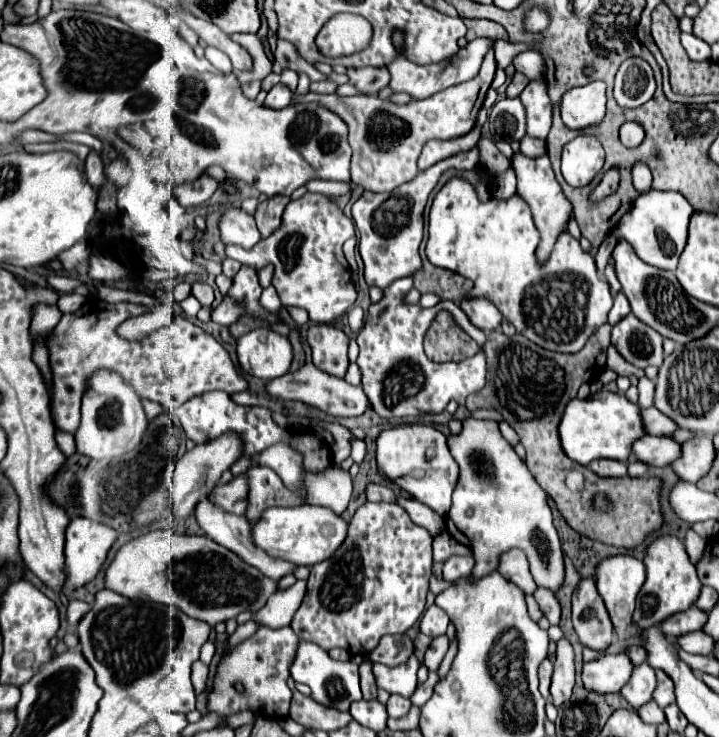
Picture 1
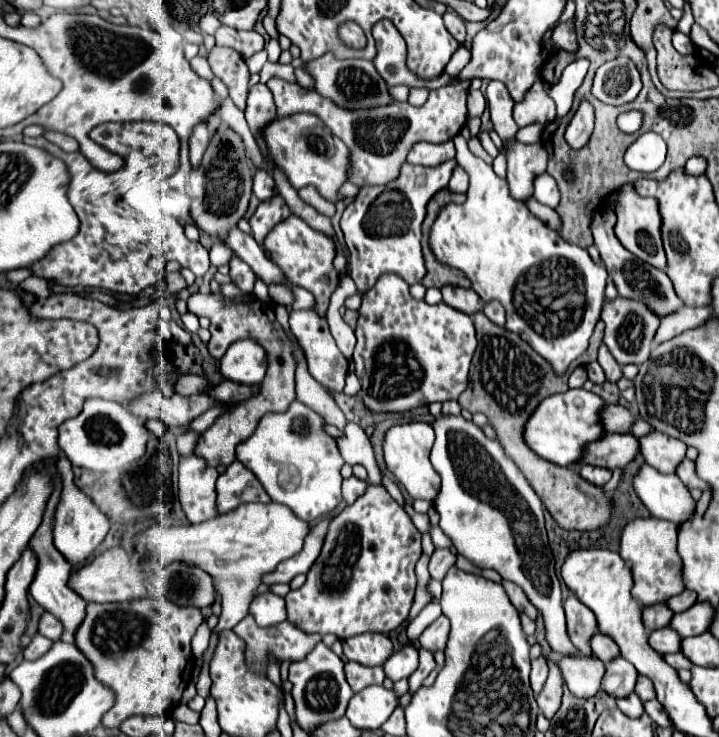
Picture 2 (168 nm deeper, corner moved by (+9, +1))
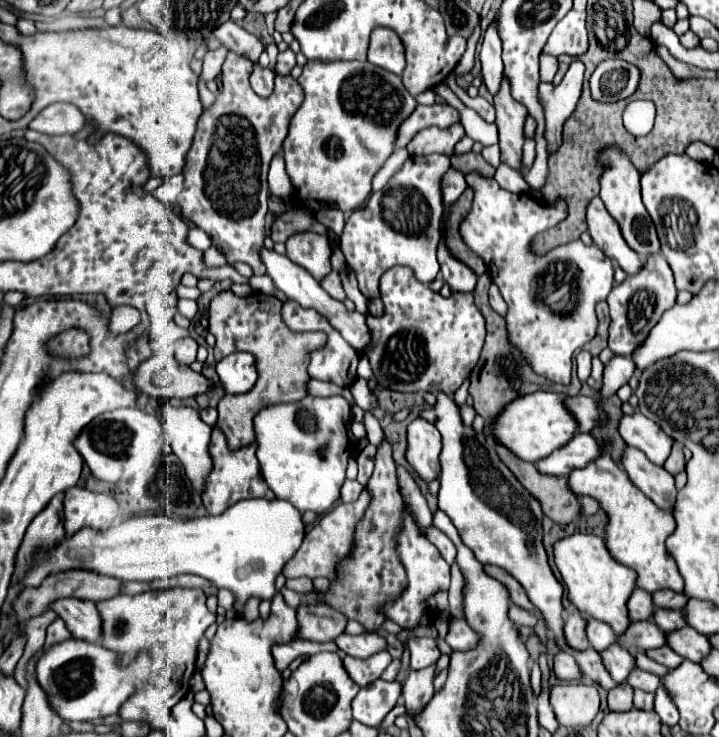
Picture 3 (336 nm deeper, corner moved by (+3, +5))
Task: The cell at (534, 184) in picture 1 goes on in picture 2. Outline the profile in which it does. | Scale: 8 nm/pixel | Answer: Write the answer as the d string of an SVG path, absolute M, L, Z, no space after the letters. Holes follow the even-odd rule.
M507 144L507 184L511 196L525 202L533 198L533 182L547 168L547 150L541 144Z

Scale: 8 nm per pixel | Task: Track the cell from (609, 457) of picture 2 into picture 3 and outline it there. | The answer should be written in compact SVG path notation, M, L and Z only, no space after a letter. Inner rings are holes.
M575 434L575 438L571 438L571 442L567 442L567 446L561 446L559 450L555 450L555 454L541 458L535 466L541 474L567 478L571 474L571 470L587 466L599 454L601 454L601 448L593 436Z

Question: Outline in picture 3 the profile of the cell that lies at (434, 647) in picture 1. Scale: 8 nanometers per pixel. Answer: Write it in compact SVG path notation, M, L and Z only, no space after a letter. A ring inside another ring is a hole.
M435 666L409 672L409 676L403 684L403 700L405 700L405 708L407 708L409 718L419 714L427 706L429 698L435 694L433 672L435 672Z

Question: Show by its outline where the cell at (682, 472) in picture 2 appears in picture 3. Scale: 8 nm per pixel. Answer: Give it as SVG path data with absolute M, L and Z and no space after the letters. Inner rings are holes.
M677 442L673 444L671 454L669 454L667 462L663 464L663 468L665 468L667 472L671 472L671 474L677 474L677 472L685 470L685 458L683 458L683 446L681 446L681 444L677 444Z

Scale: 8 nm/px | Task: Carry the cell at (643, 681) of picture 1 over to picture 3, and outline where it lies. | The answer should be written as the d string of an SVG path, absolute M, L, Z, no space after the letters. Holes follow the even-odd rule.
M611 644L607 650L603 650L601 658L603 658L603 664L605 664L607 672L611 674L611 678L619 684L625 682L629 672L635 668L633 656L627 650L623 650L619 644Z

